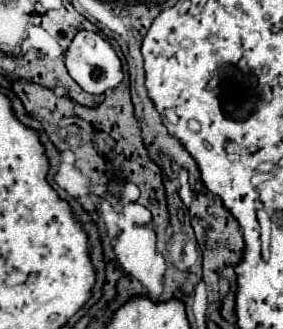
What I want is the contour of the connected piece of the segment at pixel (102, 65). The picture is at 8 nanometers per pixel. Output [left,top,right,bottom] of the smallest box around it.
[64,31,124,95]

